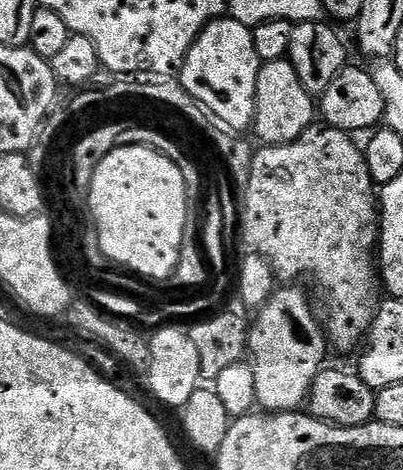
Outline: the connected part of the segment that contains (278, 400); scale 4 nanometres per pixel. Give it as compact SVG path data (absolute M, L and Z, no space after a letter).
M282 286L271 294L270 300L257 310L248 332L257 407L267 414L299 411L309 401L310 387L327 363L328 337L319 317L314 317L309 298L298 288Z

